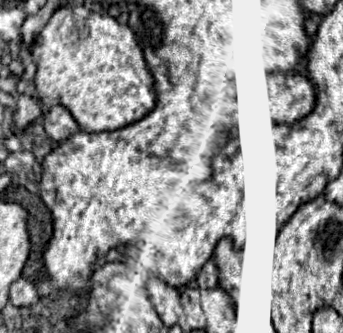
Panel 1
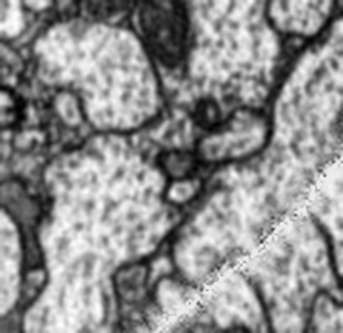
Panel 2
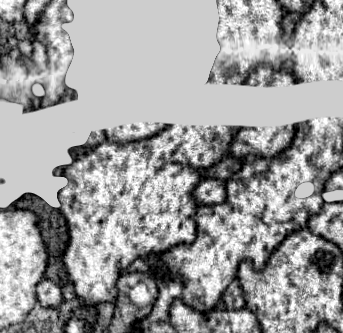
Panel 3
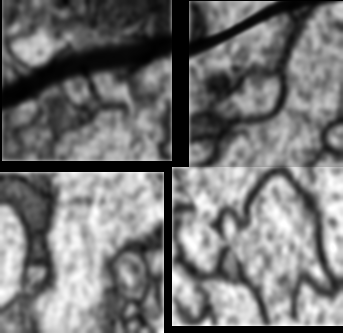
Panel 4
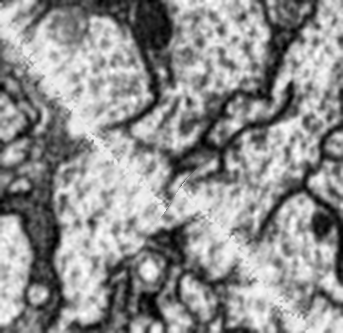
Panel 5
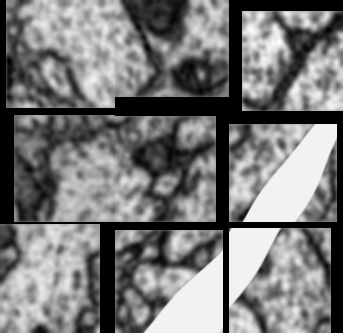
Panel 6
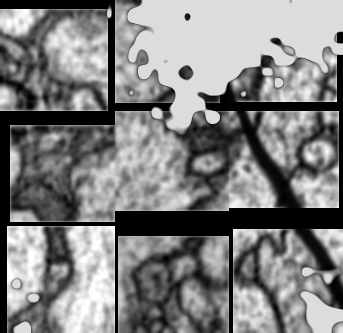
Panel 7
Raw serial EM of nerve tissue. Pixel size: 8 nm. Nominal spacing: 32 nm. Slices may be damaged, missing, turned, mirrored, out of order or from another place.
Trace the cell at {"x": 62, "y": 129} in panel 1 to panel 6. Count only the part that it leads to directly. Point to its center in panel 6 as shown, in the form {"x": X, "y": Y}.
{"x": 54, "y": 71}

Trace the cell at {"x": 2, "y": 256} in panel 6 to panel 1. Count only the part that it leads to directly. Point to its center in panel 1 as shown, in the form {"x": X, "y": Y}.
{"x": 22, "y": 295}

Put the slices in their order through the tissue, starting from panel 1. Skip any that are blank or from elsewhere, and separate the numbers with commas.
1, 3, 5, 4, 7, 2, 6

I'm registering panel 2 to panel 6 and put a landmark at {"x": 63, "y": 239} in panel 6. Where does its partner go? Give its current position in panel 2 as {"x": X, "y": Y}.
{"x": 89, "y": 258}

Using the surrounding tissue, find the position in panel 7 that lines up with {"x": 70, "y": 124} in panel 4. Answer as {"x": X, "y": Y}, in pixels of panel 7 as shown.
{"x": 92, "y": 147}

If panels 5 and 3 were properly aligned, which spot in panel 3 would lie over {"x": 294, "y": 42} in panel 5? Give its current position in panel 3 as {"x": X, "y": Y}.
{"x": 303, "y": 28}

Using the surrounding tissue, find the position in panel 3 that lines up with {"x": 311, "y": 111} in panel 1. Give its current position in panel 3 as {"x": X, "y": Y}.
{"x": 291, "y": 144}

